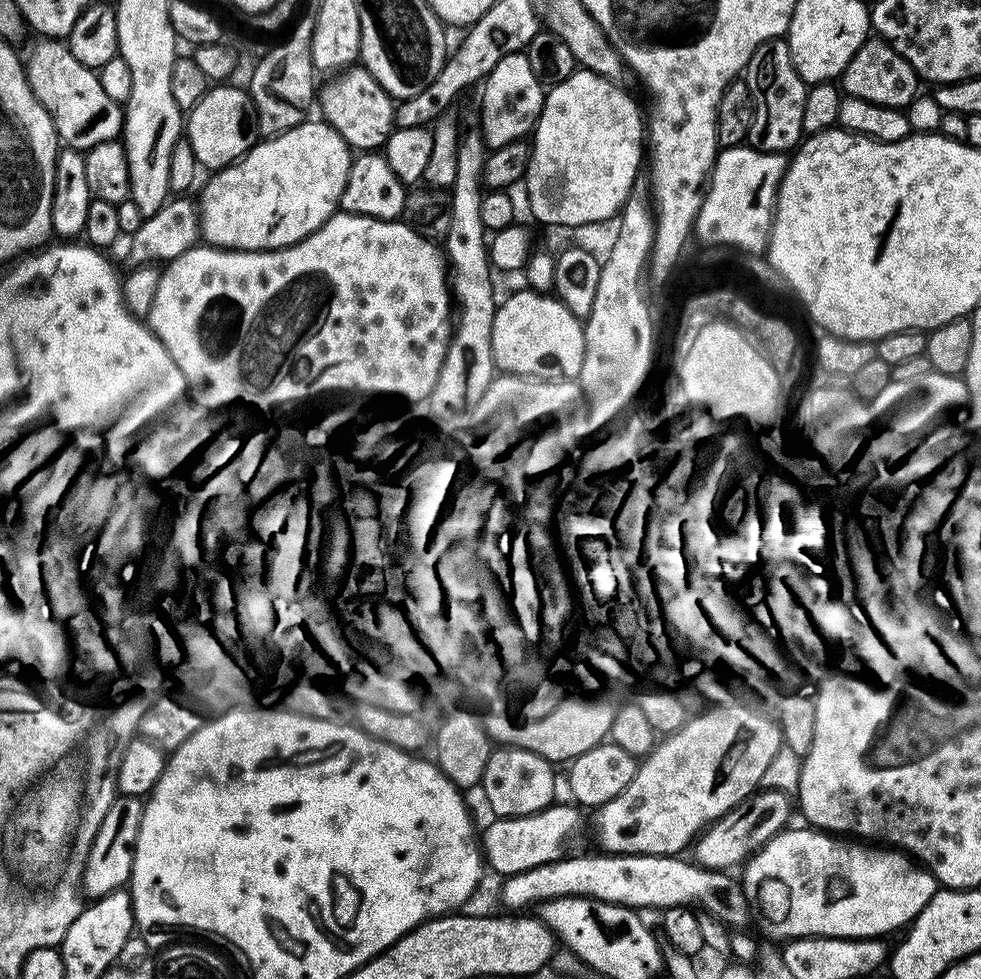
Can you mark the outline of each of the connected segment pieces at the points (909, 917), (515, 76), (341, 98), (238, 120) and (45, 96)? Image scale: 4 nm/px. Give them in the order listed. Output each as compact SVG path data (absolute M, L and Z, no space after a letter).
M789 827L787 830L780 832L770 841L769 844L763 844L753 856L743 865L742 885L748 906L754 913L754 924L761 928L766 935L772 940L780 940L779 942L787 942L802 939L807 936L832 936L834 939L850 939L850 940L867 940L869 938L887 937L887 932L892 932L895 928L903 929L909 922L915 920L916 916L923 908L928 905L930 898L934 898L934 894L938 890L936 879L927 868L919 863L913 862L905 853L899 850L880 850L884 852L875 852L875 847L865 846L860 842L845 842L840 838L833 838L827 832L813 830L811 827L804 828Z
M524 52L506 54L494 70L485 77L482 89L480 124L486 144L497 149L515 140L527 137L535 129L536 119L544 105L545 85L530 70L530 62Z
M354 66L343 72L346 73L330 81L323 89L322 87L319 89L318 106L320 102L320 108L323 112L321 115L325 123L338 130L343 140L355 151L381 149L394 127L395 101L388 92L382 90L381 84L363 66Z
M212 86L186 116L188 144L191 155L201 169L219 170L228 167L254 143L254 105L252 97L242 87Z
M40 38L35 42L37 44L28 52L28 60L26 56L28 84L38 98L38 102L50 114L56 127L57 137L67 147L77 150L87 150L102 142L117 139L124 130L124 110L121 101L110 98L110 94L106 94L106 90L102 90L99 75L93 69L82 66L82 62L78 62L78 58L74 58L74 54L70 54L67 43L56 38Z

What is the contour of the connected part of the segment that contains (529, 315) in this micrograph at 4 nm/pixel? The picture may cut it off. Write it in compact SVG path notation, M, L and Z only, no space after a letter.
M525 290L516 292L496 310L492 349L501 373L514 376L576 378L582 370L584 324L555 295Z

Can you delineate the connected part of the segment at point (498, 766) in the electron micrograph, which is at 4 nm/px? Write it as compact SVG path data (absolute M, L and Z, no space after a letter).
M500 746L493 751L490 762L486 762L482 789L484 800L492 807L493 817L534 815L554 804L556 776L553 765L538 754L521 748Z

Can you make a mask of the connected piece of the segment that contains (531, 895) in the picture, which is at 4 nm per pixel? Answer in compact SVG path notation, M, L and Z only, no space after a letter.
M572 854L565 855L563 859L551 861L548 864L534 866L533 869L528 869L522 873L516 873L513 876L507 877L501 886L500 904L508 910L528 910L528 907L539 906L546 900L553 900L554 898L566 898L567 896L586 896L589 900L604 900L608 904L622 904L626 908L633 910L645 910L644 908L657 908L663 910L665 908L675 908L676 906L672 900L687 900L690 906L693 905L692 896L696 896L696 872L700 869L700 865L692 862L687 864L686 861L680 860L679 855L674 856L618 856L615 854L599 854L600 856L572 856Z

